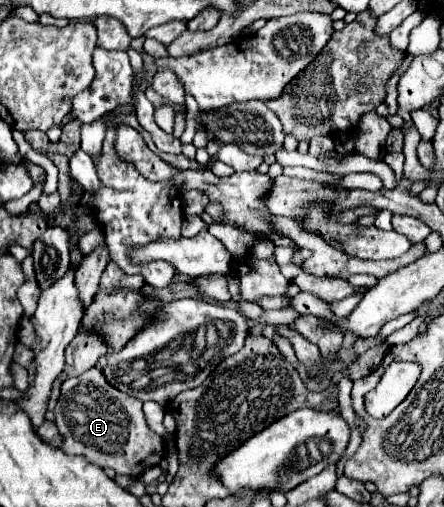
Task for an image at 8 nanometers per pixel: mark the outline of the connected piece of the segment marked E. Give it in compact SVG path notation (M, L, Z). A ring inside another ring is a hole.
M96 367L62 383L54 415L66 455L82 455L88 463L114 469L116 475L138 477L166 457L164 439L146 425L142 401L112 387Z

